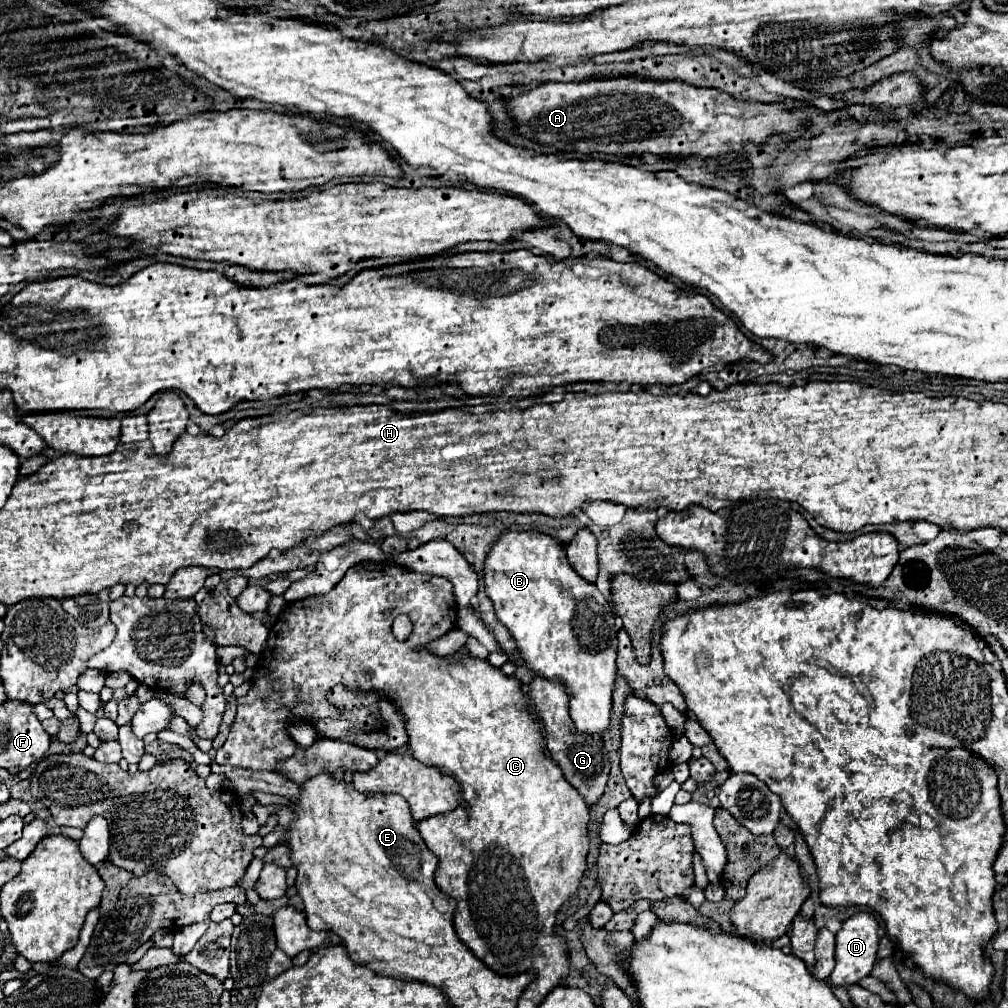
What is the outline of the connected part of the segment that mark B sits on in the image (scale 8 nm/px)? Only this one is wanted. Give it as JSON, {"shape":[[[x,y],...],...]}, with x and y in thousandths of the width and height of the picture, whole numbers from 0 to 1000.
{"shape":[[[505,527],[497,531],[481,555],[481,588],[489,596],[493,614],[509,630],[521,660],[533,670],[561,680],[572,727],[596,729],[604,721],[606,689],[612,672],[612,622],[608,606],[594,584],[570,568],[561,545],[549,533],[533,527]]]}

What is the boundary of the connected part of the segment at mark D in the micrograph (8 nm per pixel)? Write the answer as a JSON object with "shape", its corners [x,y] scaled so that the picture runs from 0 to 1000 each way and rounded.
{"shape":[[[850,906],[848,910],[840,912],[834,924],[828,928],[828,961],[822,967],[820,975],[824,979],[842,979],[858,971],[868,953],[870,953],[870,938],[872,938],[872,916],[864,906]]]}

